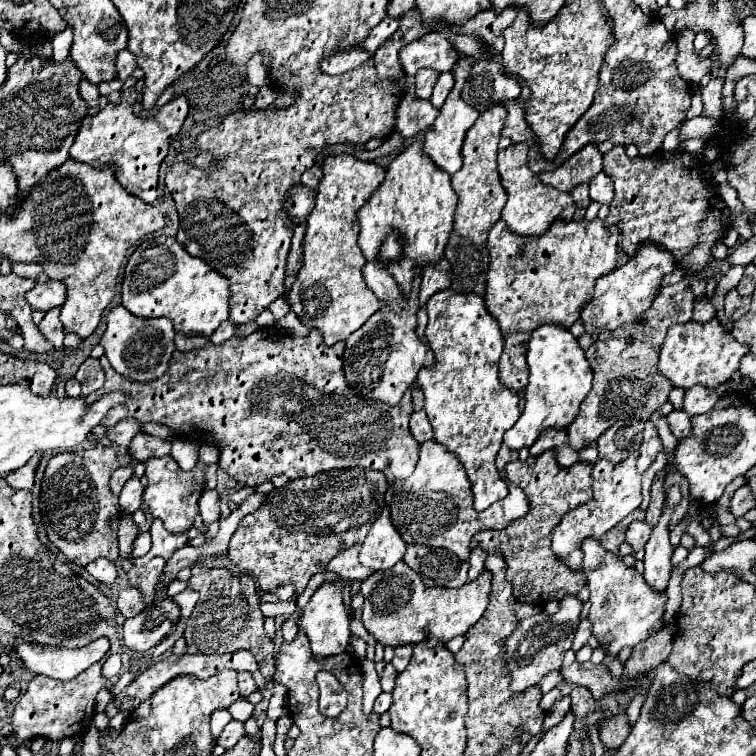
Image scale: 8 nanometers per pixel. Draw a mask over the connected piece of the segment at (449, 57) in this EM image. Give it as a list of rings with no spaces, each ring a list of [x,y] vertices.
[[[429,32],[421,36],[419,40],[407,44],[401,54],[401,68],[407,76],[415,76],[421,68],[433,68],[437,72],[447,72],[453,68],[459,52],[453,48],[453,44],[447,42],[445,36],[439,32]]]

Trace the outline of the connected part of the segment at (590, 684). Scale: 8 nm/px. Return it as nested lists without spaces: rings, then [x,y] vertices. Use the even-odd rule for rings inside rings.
[[[569,650],[565,654],[561,672],[563,672],[563,676],[565,676],[567,682],[589,688],[591,694],[597,700],[601,700],[601,696],[605,696],[605,692],[611,692],[613,688],[621,688],[621,680],[619,678],[613,678],[609,674],[609,670],[607,670],[605,664],[599,664],[599,666],[595,666],[591,662],[579,664],[575,660],[575,652],[573,650]]]

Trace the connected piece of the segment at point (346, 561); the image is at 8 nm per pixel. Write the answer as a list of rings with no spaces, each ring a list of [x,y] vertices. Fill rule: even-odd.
[[[361,544],[351,546],[351,548],[347,548],[345,552],[339,552],[339,554],[329,562],[329,568],[327,568],[327,570],[339,574],[343,580],[359,580],[359,582],[363,582],[365,578],[369,578],[369,576],[371,576],[371,570],[365,568],[365,566],[361,566],[359,560],[357,560],[357,556],[359,556],[359,546],[361,546]]]

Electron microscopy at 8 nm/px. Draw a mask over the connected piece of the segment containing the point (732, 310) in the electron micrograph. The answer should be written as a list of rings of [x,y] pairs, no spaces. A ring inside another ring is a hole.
[[[729,290],[725,296],[725,314],[733,320],[739,320],[745,312],[749,312],[751,298],[749,296],[739,296],[737,290]]]

